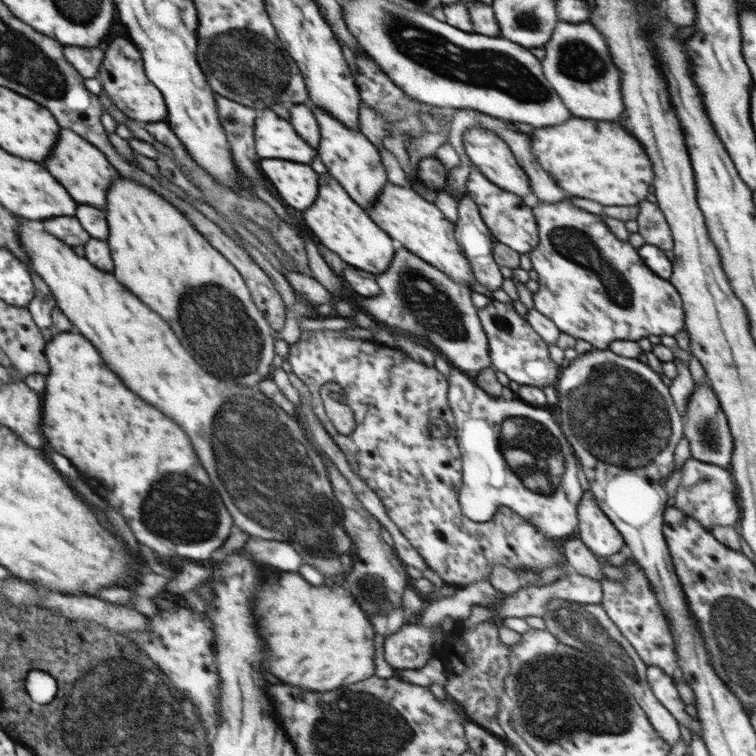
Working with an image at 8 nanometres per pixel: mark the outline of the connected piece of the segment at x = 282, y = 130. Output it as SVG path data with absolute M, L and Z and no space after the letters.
M272 110L262 112L262 116L256 118L254 126L254 142L256 142L256 154L260 158L282 158L292 162L310 164L316 156L316 150L312 150L292 128L292 124L280 116L276 116Z

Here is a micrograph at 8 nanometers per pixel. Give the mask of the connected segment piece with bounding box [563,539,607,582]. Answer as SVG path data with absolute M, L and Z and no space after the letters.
M567 540L564 543L563 555L571 571L600 582L607 578L602 572L602 565L596 559L597 556L582 540Z

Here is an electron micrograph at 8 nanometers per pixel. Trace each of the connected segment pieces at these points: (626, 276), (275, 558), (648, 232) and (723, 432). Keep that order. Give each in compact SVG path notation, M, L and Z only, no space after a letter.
M570 200L556 204L538 202L532 210L540 238L539 244L528 253L540 285L533 294L534 308L547 316L561 332L589 342L594 349L606 350L614 340L636 342L652 334L672 336L685 328L685 312L677 288L654 274L630 244L614 238L600 216L578 210Z
M250 538L244 544L243 550L246 550L256 562L276 566L280 570L294 572L302 566L302 558L286 542L268 542L268 540L260 540L260 538Z
M640 202L638 210L640 210L636 218L640 226L638 232L644 236L645 244L656 246L663 251L673 250L672 233L660 207L652 202Z
M708 382L694 387L685 404L683 416L686 420L686 428L682 436L688 440L690 457L706 462L706 464L729 468L734 451L732 433L726 414L723 413L721 402Z

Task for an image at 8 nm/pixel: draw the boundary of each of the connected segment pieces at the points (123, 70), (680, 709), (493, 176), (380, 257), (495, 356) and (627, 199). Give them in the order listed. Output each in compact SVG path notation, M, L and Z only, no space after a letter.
M116 38L106 48L106 58L103 58L99 68L101 86L104 93L112 101L114 108L120 109L128 119L143 125L148 122L160 122L168 117L168 107L164 96L157 86L146 76L140 51L128 39Z
M647 666L647 681L651 686L652 692L657 699L672 713L676 722L687 726L692 732L697 732L701 736L701 726L698 720L689 716L684 711L684 702L680 698L679 692L673 678L668 676L657 666Z
M482 127L466 129L461 137L463 138L464 150L472 164L486 178L490 179L490 182L493 182L502 190L517 194L522 198L532 193L528 175L522 170L508 143L502 137Z
M328 172L320 174L318 184L320 184L318 198L314 200L314 206L310 206L310 210L304 212L304 220L310 232L318 238L320 244L334 250L350 266L358 266L360 270L366 270L372 274L384 272L392 262L394 248L398 245L390 240L390 236L384 230L376 226L367 212L346 194L346 190L342 190L342 186Z
M491 298L484 308L477 309L481 325L489 342L490 360L498 372L504 372L510 380L528 386L552 386L560 374L558 366L550 360L548 343L530 326L530 323L516 313L513 301L501 302Z
M570 118L560 126L540 128L528 135L532 152L540 154L540 166L558 186L564 182L564 190L570 196L588 198L604 206L634 206L650 192L654 180L652 164L640 142L618 122L596 122L594 126L592 120Z

